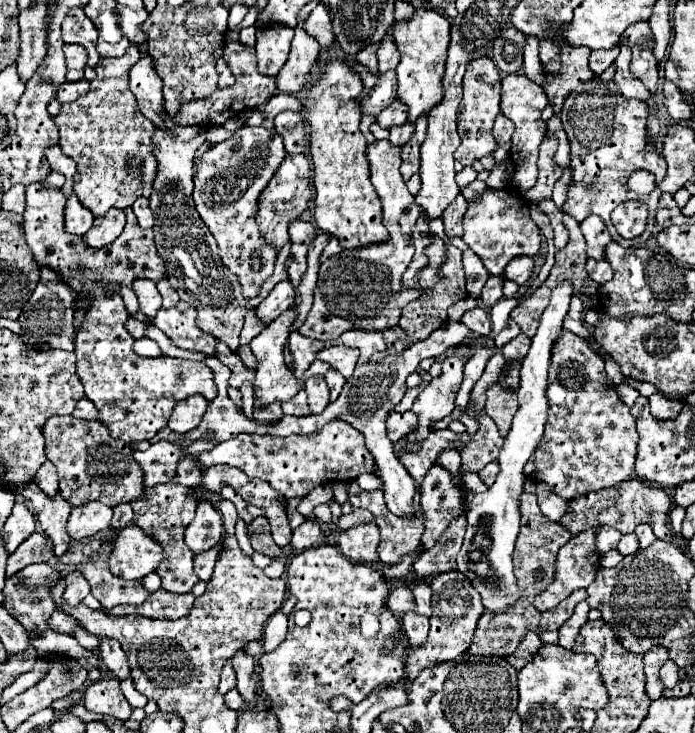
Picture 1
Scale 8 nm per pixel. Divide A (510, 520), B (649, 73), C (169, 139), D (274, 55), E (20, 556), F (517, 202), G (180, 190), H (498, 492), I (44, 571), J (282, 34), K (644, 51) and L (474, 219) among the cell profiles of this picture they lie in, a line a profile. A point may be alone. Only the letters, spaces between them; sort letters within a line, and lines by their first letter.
A H
B K
C G
D J
E
F L
I

